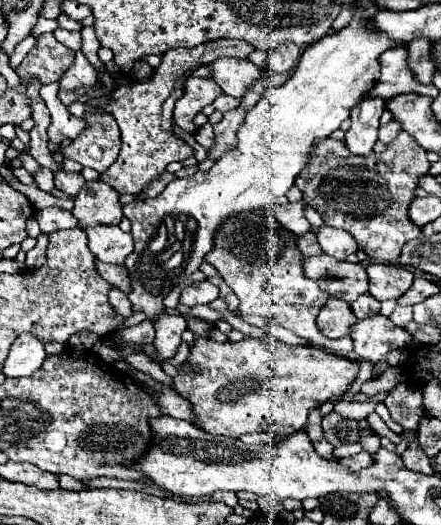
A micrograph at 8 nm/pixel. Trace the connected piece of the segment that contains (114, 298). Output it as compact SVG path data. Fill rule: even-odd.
M111 287L111 291L109 291L109 303L111 303L113 307L117 307L117 311L121 311L121 315L125 315L125 317L131 317L131 315L133 315L125 291L121 291L121 289L117 289L117 287Z

